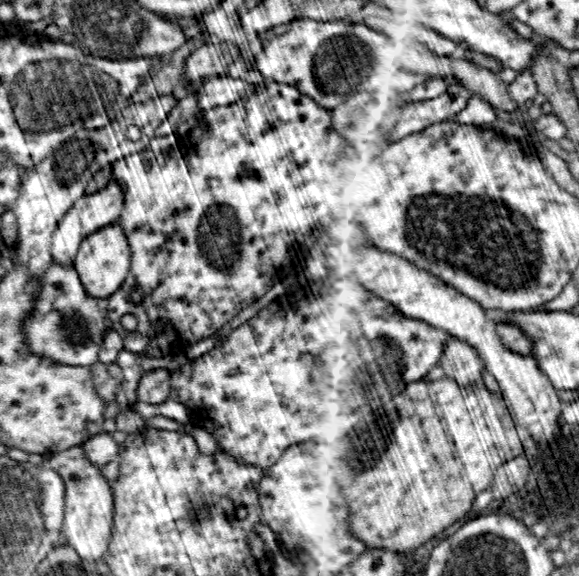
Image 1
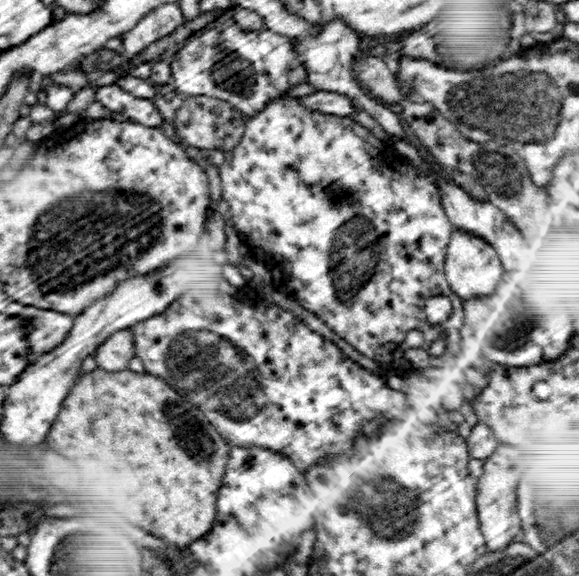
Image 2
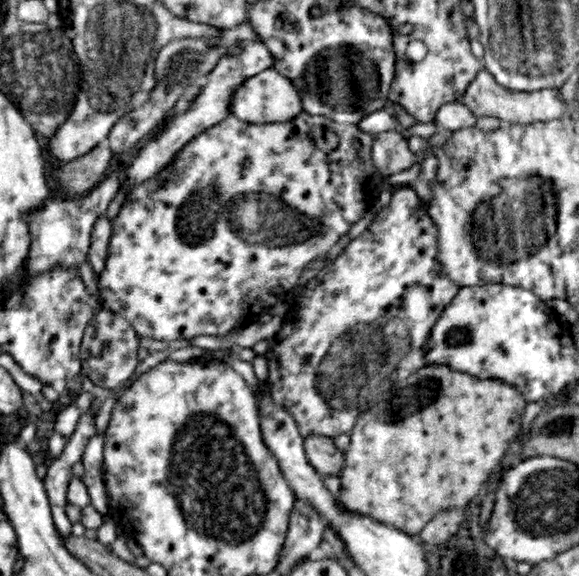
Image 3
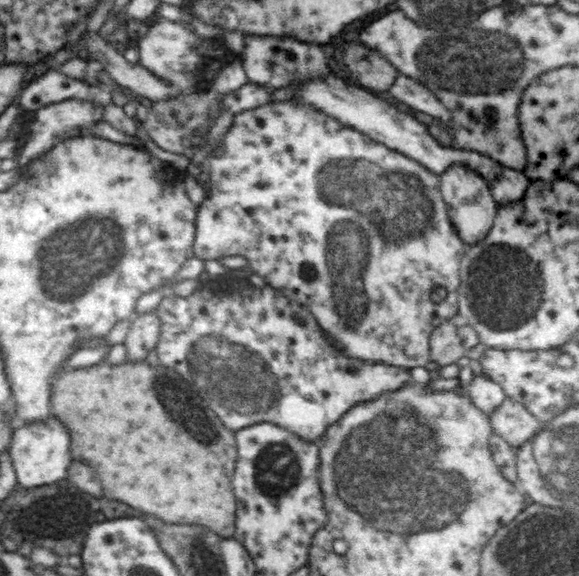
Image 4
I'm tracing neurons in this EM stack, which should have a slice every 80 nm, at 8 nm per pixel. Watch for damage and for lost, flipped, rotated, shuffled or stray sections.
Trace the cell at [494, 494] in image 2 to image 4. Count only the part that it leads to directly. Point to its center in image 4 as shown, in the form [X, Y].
[513, 421]

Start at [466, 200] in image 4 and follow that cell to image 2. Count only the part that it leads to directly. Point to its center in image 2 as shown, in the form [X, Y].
[472, 267]

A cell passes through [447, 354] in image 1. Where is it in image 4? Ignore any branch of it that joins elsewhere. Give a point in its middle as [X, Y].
[144, 335]

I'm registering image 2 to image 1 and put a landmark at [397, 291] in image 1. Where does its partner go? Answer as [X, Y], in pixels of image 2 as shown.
[173, 290]

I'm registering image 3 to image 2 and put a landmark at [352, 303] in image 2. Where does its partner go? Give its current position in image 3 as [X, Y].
[304, 221]

